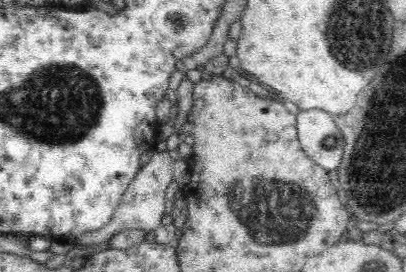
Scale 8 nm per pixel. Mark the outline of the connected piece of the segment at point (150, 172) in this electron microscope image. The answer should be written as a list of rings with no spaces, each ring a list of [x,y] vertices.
[[[168,150],[155,152],[149,162],[140,168],[130,186],[124,190],[122,200],[114,211],[110,222],[101,229],[90,231],[72,238],[75,244],[99,244],[107,242],[124,229],[142,229],[146,232],[154,230],[161,225],[162,217],[166,210],[169,210],[169,203],[165,200],[166,188],[172,182],[172,173],[175,160],[170,157]]]

